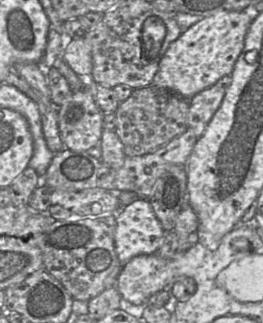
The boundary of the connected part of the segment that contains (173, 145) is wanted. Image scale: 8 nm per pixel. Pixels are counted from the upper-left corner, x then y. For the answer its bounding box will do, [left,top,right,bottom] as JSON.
[41,128,200,199]

